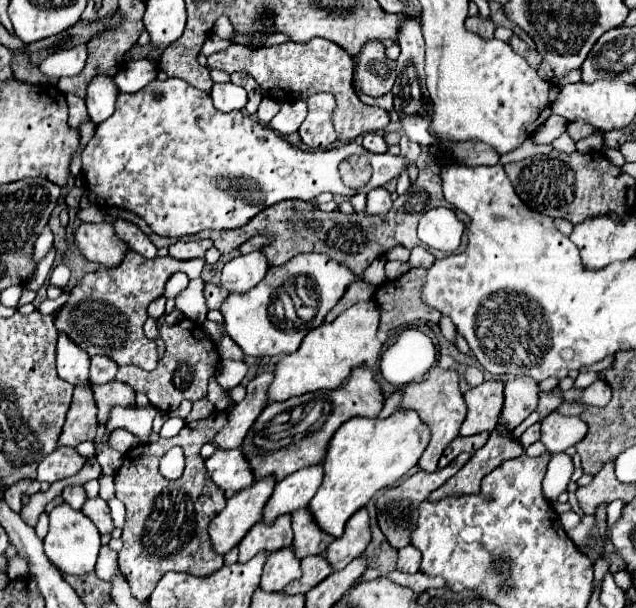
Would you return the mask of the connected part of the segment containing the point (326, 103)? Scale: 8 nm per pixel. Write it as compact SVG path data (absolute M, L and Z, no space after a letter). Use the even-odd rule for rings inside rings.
M329 92L307 98L307 118L299 128L299 136L309 148L331 148L337 142L337 134L331 126L331 112L335 110L335 96Z

